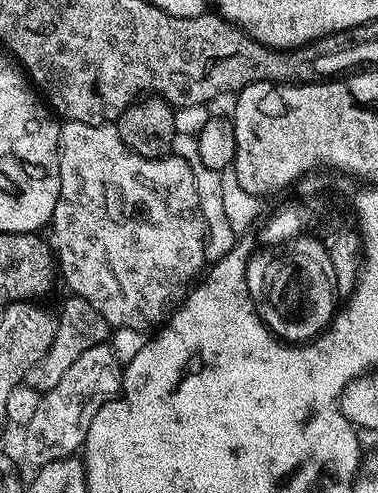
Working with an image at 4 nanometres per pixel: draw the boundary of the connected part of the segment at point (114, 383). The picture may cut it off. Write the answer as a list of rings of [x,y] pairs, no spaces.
[[[106,343],[83,351],[71,368],[59,379],[51,391],[41,394],[41,402],[31,423],[23,427],[25,433],[25,457],[40,467],[55,459],[74,456],[84,446],[87,431],[91,431],[91,419],[99,415],[99,407],[114,400],[121,392],[123,363],[115,359],[112,344]]]

